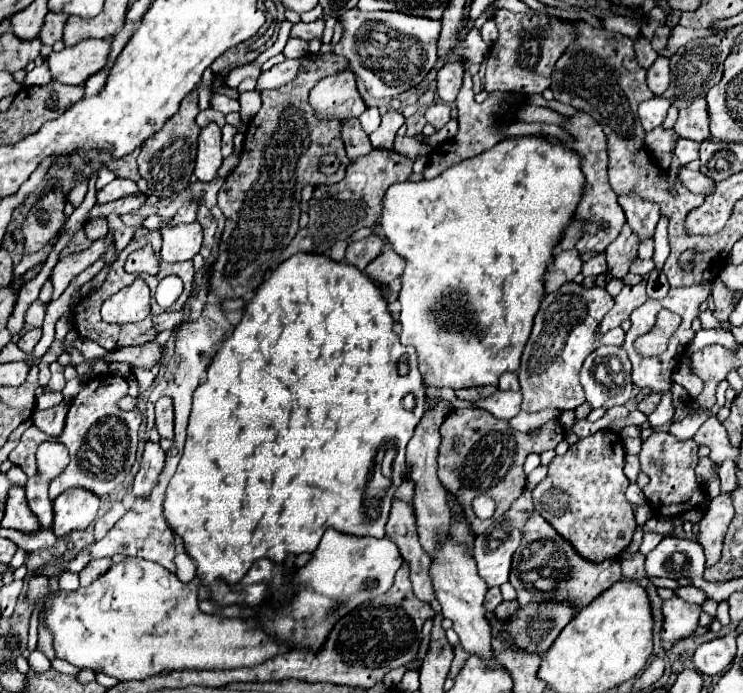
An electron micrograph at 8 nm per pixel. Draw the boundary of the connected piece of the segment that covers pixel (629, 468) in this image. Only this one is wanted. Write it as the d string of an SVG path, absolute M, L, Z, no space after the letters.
M626 455L626 465L624 465L624 473L630 481L636 481L638 473L640 473L640 461L638 455Z

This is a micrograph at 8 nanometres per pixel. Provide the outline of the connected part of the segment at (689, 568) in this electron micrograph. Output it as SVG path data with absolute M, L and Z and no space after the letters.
M664 537L654 551L646 555L646 573L650 577L690 577L692 585L706 591L710 599L722 589L722 583L704 581L704 551L694 539Z

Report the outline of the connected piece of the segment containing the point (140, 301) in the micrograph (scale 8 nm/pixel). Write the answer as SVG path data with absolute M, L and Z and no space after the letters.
M142 279L108 297L102 305L102 319L106 323L136 323L146 317L152 317L152 309L150 291Z

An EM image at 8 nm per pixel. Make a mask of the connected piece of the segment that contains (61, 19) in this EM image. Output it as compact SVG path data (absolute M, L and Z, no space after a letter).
M48 13L46 19L44 19L44 25L40 29L40 35L38 39L42 41L42 45L54 45L56 41L62 39L62 31L64 31L64 25L66 25L66 15L62 13Z

